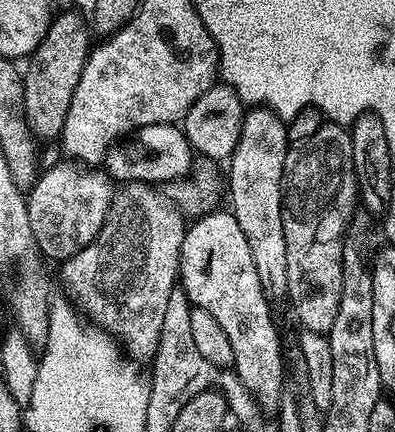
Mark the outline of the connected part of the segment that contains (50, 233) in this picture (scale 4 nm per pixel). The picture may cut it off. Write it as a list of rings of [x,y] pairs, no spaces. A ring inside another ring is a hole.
[[[57,164],[46,172],[44,169],[28,189],[25,202],[27,218],[31,218],[31,234],[36,251],[58,262],[70,260],[96,238],[105,225],[114,193],[114,189],[109,188],[110,181],[104,175],[101,177],[93,170],[76,172],[72,168],[74,165],[69,164]]]

